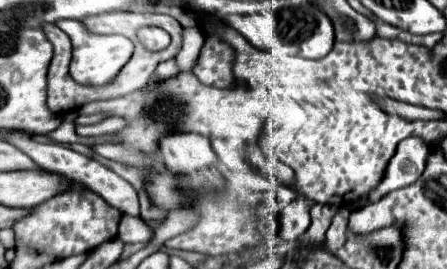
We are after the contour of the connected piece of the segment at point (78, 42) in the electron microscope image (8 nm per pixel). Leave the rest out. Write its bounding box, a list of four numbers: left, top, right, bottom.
[58,20,134,86]

